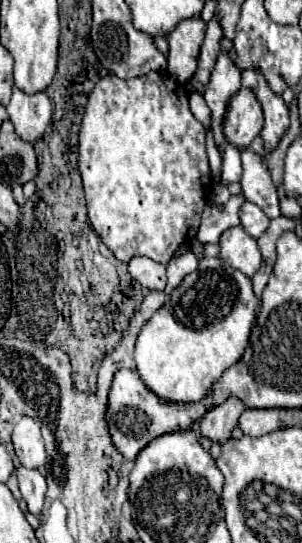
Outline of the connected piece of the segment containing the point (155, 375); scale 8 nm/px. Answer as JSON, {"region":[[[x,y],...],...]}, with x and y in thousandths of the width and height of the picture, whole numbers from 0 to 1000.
{"region":[[[669,473],[656,495],[609,510],[596,529],[570,536],[563,558],[543,562],[530,573],[517,573],[517,580],[470,602],[457,617],[444,665],[483,713],[503,716],[517,727],[530,727],[530,735],[609,738],[609,742],[662,738],[689,724],[702,705],[728,698],[728,691],[755,676],[781,672],[788,661],[801,657],[828,624],[854,565],[861,551],[834,532],[828,510],[742,484],[728,473]]]}

